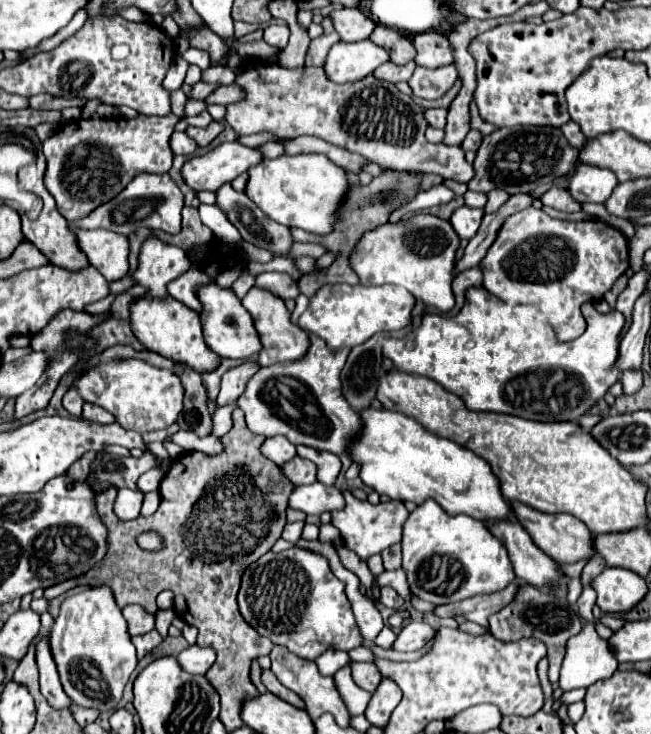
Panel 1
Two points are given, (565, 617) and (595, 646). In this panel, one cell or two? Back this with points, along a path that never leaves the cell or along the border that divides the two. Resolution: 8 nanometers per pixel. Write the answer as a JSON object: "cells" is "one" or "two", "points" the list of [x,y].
{"cells":"two","points":[[558,683],[562,662],[566,653],[566,644],[571,637],[579,634],[584,627],[584,620],[575,609]]}

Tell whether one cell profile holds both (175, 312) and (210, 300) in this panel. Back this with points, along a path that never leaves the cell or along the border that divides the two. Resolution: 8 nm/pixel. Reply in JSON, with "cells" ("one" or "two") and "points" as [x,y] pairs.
{"cells":"two","points":[[199,312],[205,343],[207,344],[207,347],[209,347],[209,349],[211,349],[213,353],[216,353],[220,358]]}

